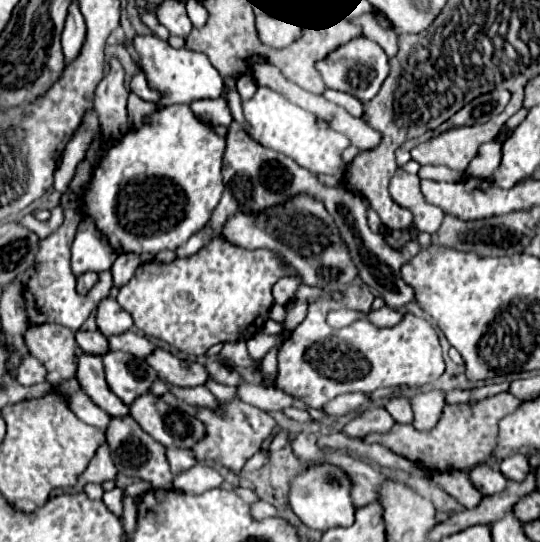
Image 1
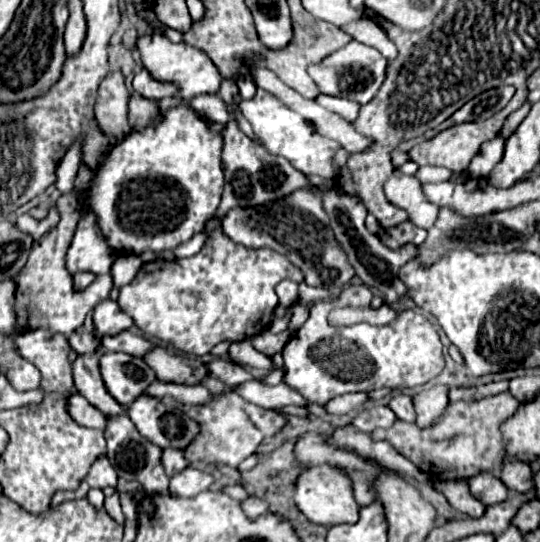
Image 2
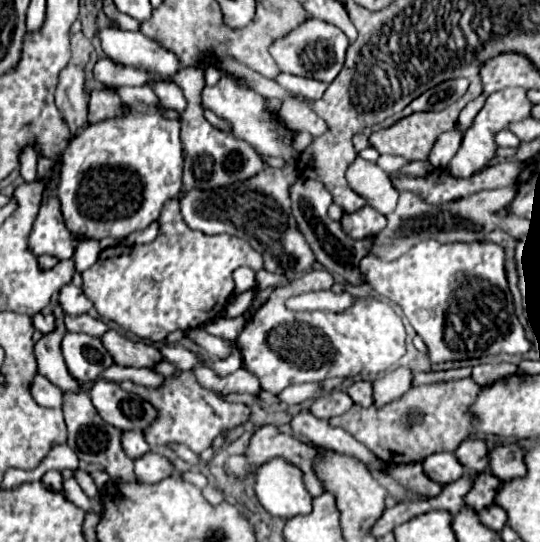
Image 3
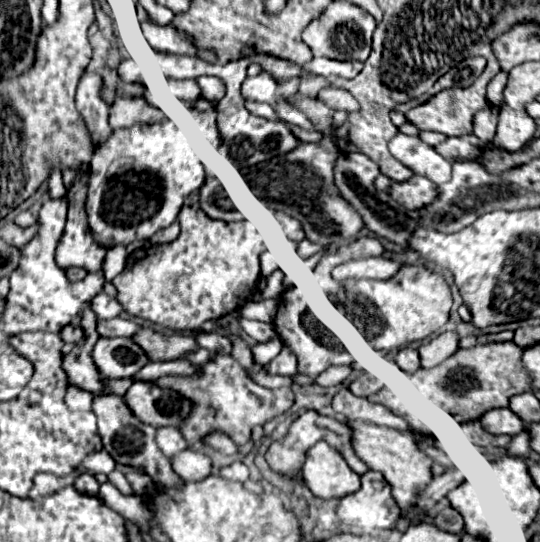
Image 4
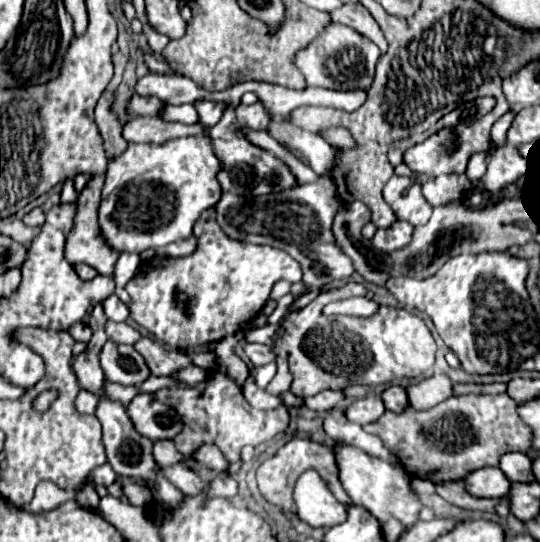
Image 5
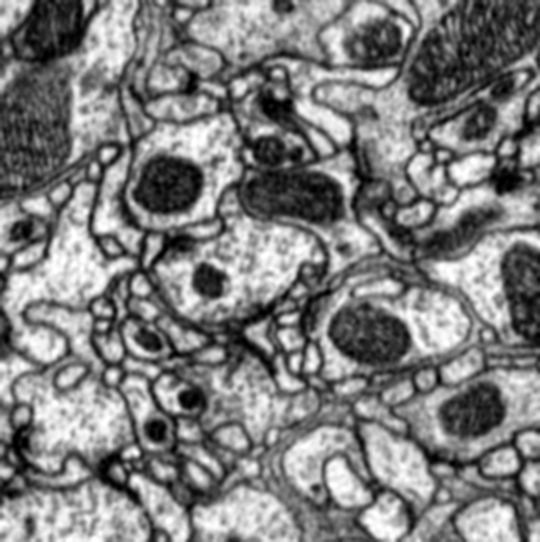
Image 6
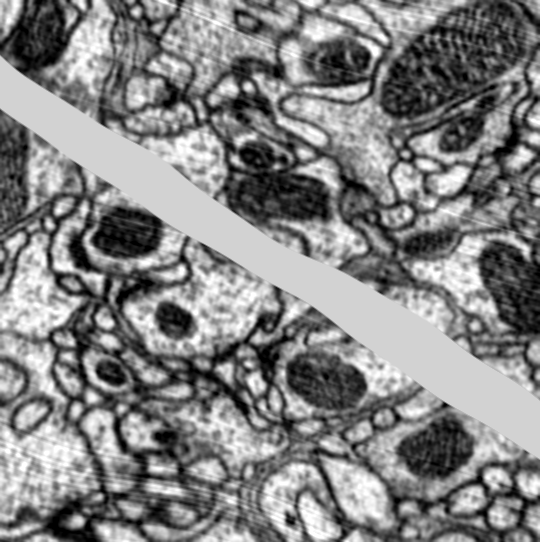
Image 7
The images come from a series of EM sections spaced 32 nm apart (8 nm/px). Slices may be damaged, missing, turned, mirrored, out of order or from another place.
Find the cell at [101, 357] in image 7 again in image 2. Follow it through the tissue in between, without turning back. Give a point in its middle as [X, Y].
[128, 380]

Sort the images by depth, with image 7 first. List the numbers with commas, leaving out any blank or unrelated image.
7, 6, 5, 4, 3, 2, 1

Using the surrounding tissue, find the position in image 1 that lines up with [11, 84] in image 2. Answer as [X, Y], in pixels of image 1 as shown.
[9, 83]

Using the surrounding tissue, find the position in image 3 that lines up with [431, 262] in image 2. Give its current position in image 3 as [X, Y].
[395, 251]

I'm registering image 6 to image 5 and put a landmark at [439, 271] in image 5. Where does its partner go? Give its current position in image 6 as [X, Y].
[472, 249]

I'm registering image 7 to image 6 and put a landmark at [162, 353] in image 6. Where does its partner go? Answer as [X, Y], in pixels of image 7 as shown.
[129, 388]

